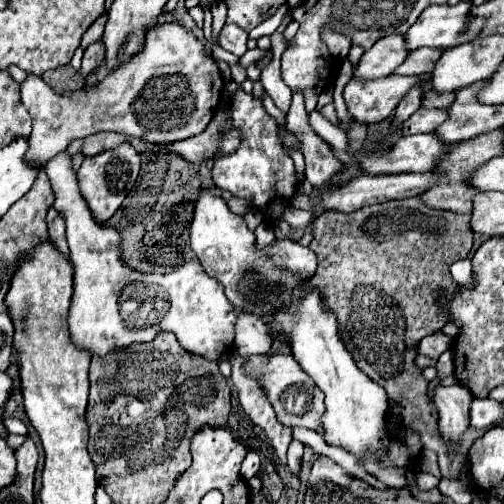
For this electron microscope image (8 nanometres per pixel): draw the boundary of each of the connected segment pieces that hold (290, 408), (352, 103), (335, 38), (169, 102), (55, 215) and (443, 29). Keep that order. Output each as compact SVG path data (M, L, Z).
M265 353L265 355L249 355L243 363L243 369L249 377L257 381L257 385L265 391L269 403L275 409L277 421L285 427L305 427L317 429L321 425L321 417L325 411L325 395L313 381L299 369L293 355L289 353Z
M393 73L393 75L387 75L383 79L359 79L359 77L353 77L345 85L343 97L345 97L349 113L355 117L357 123L379 123L379 121L387 119L397 109L397 103L415 87L421 89L421 97L427 91L435 91L433 89L433 77L429 73L427 75L417 75L417 77L405 77L405 75Z
M325 27L321 38L325 41L329 51L331 51L331 55L340 59L347 57L352 46L351 39L349 39L349 37L335 33L331 27Z
M153 25L143 49L131 55L113 73L103 75L95 89L75 97L57 95L41 77L27 73L21 83L21 101L33 119L29 137L29 161L45 165L53 153L61 153L73 139L99 131L117 131L149 143L173 143L201 133L223 95L225 81L219 65L205 53L205 45L183 25Z
M49 207L49 211L47 211L47 229L49 229L49 237L57 245L57 249L61 249L61 253L69 255L67 241L65 241L65 221L61 219L61 215L55 207Z
M459 1L455 7L451 5L431 5L421 13L421 17L415 21L415 25L405 33L407 37L407 47L409 49L419 49L419 47L455 47L461 43L469 43L479 37L481 29L485 25L483 17L473 17L471 15L471 3L469 1Z

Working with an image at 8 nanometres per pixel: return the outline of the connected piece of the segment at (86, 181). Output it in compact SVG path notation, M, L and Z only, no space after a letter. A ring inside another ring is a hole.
M121 143L115 149L103 151L103 153L93 155L93 157L85 157L83 165L77 171L79 189L81 189L83 197L85 197L85 201L89 203L89 209L91 209L93 217L99 223L107 221L119 209L119 205L123 203L123 199L127 197L127 193L131 191L131 187L133 187L133 183L137 179L139 165L141 165L139 153L129 143Z

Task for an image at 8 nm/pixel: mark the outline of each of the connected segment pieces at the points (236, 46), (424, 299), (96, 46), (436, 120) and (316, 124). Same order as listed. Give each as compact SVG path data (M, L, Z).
M225 23L217 41L219 41L219 45L223 49L227 49L229 53L233 53L237 57L247 51L247 33L241 27L237 27L237 25Z
M411 197L411 199L401 199L401 201L385 201L385 203L377 203L377 205L371 205L371 207L363 207L359 211L353 211L353 213L337 213L337 211L323 211L315 221L313 221L313 235L315 239L311 241L311 249L317 253L319 257L319 267L315 271L315 275L309 279L309 287L317 287L321 291L321 295L327 299L327 305L337 313L337 321L339 321L339 333L341 333L341 339L345 341L349 353L353 355L357 367L369 377L373 379L375 383L379 383L387 395L395 401L399 401L403 405L403 425L409 425L411 429L417 429L417 433L421 435L421 445L423 449L431 449L437 453L439 457L439 467L441 467L441 475L443 477L449 477L449 479L455 479L457 477L457 469L459 469L459 463L451 463L447 453L445 453L445 443L441 441L441 437L437 435L437 415L435 413L435 407L427 401L427 383L425 379L421 377L421 369L415 367L413 359L417 355L417 351L407 351L407 345L409 347L417 347L417 343L425 337L425 335L431 335L431 333L437 333L447 321L447 317L443 315L443 311L435 305L435 297L441 289L447 289L449 293L453 291L455 283L451 279L451 273L449 273L449 267L453 261L459 261L459 259L465 259L473 247L473 231L469 229L469 215L461 215L461 213L453 213L453 211L439 211L439 209L429 209L421 197Z
M95 41L91 43L87 49L85 49L85 55L83 55L83 63L81 63L81 73L83 75L89 75L93 69L97 69L101 63L105 61L105 45L103 41Z
M417 109L405 123L403 123L403 133L413 135L413 133L433 133L437 125L441 125L447 117L447 109Z
M313 111L309 115L311 127L324 141L329 143L337 153L347 153L349 151L349 143L347 143L347 133L339 127L334 126L323 115L319 115L317 111Z

